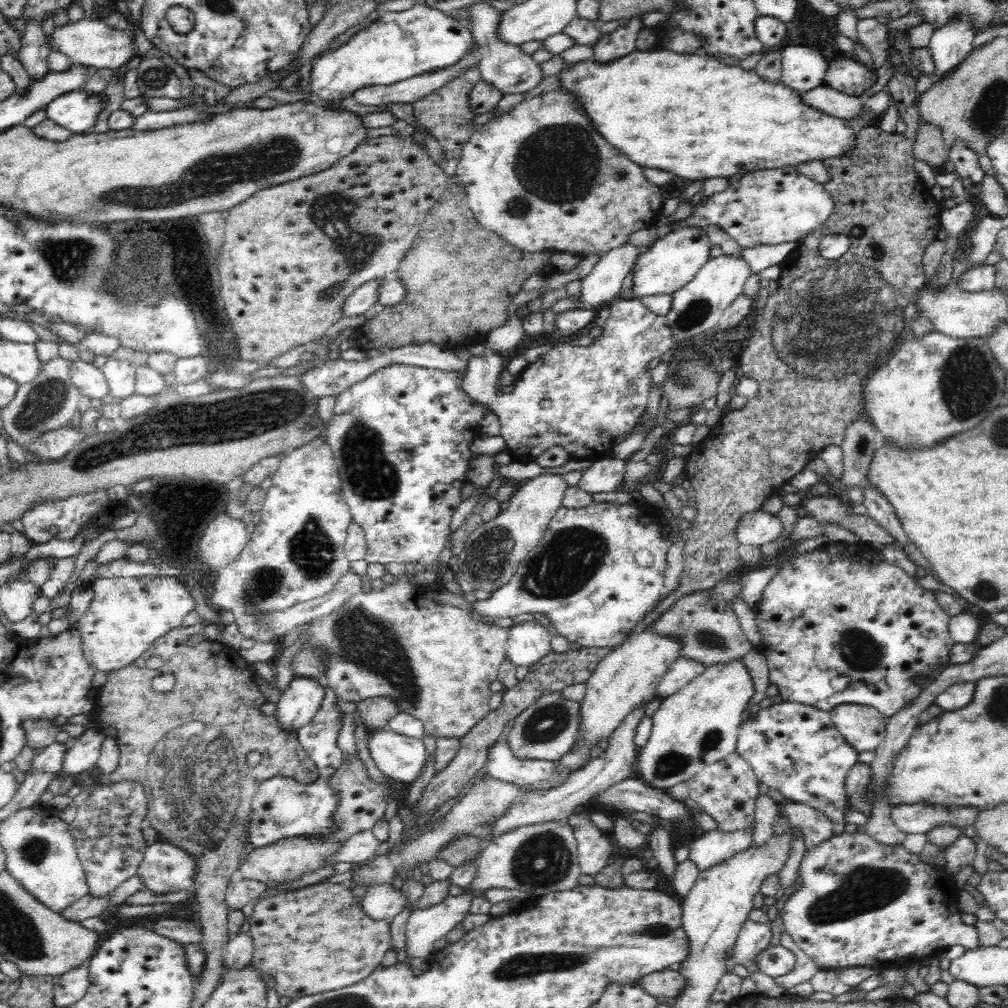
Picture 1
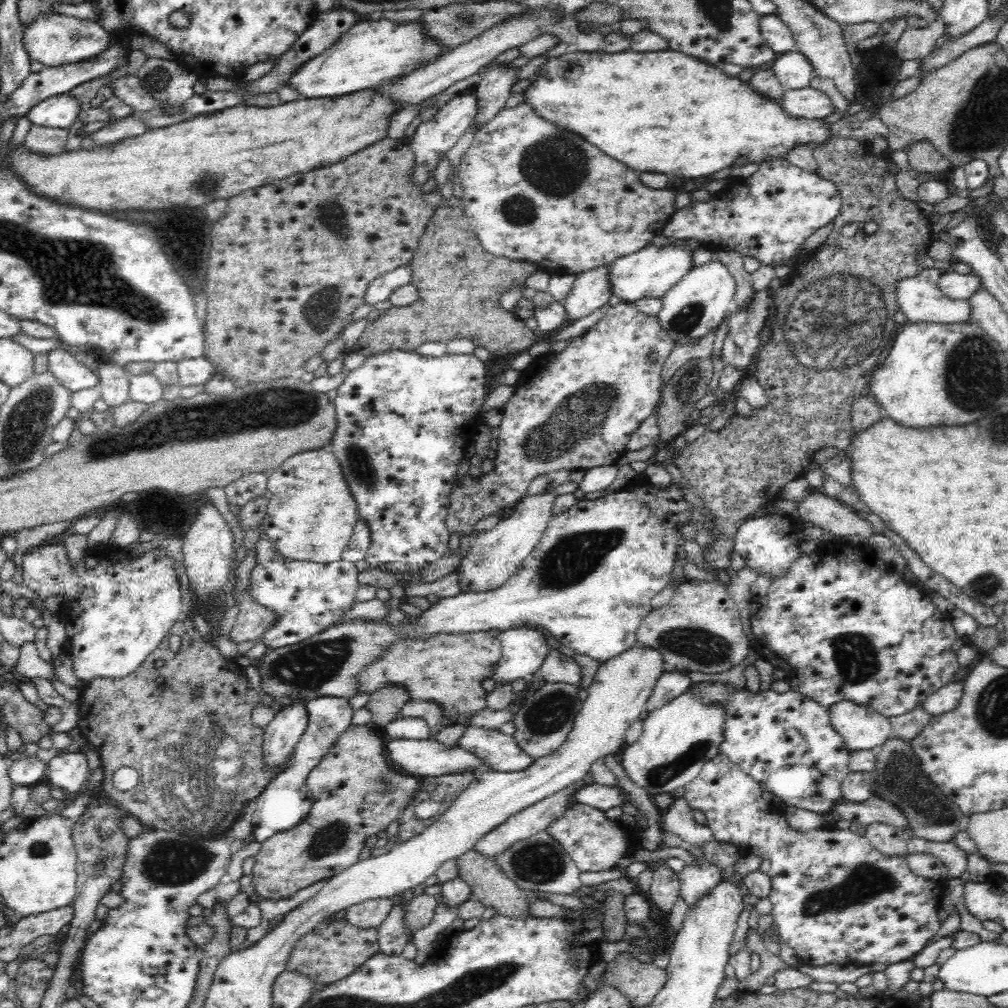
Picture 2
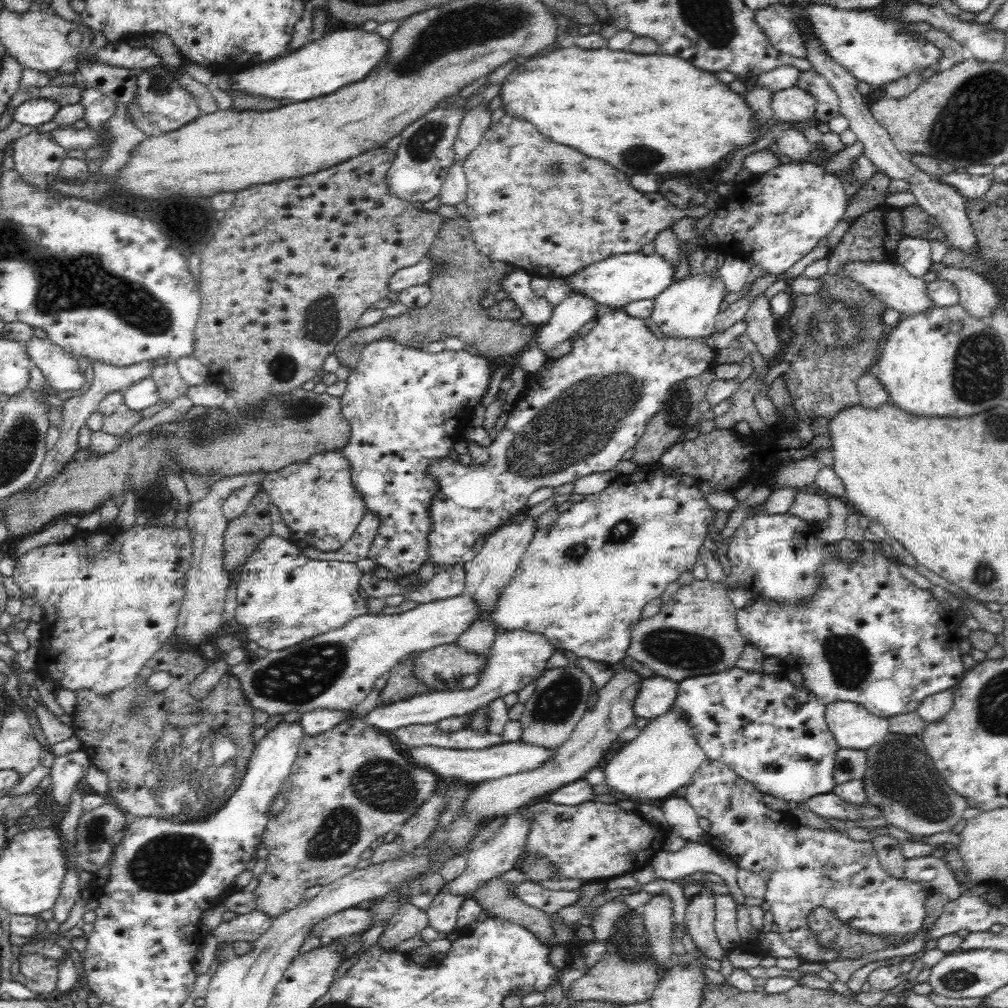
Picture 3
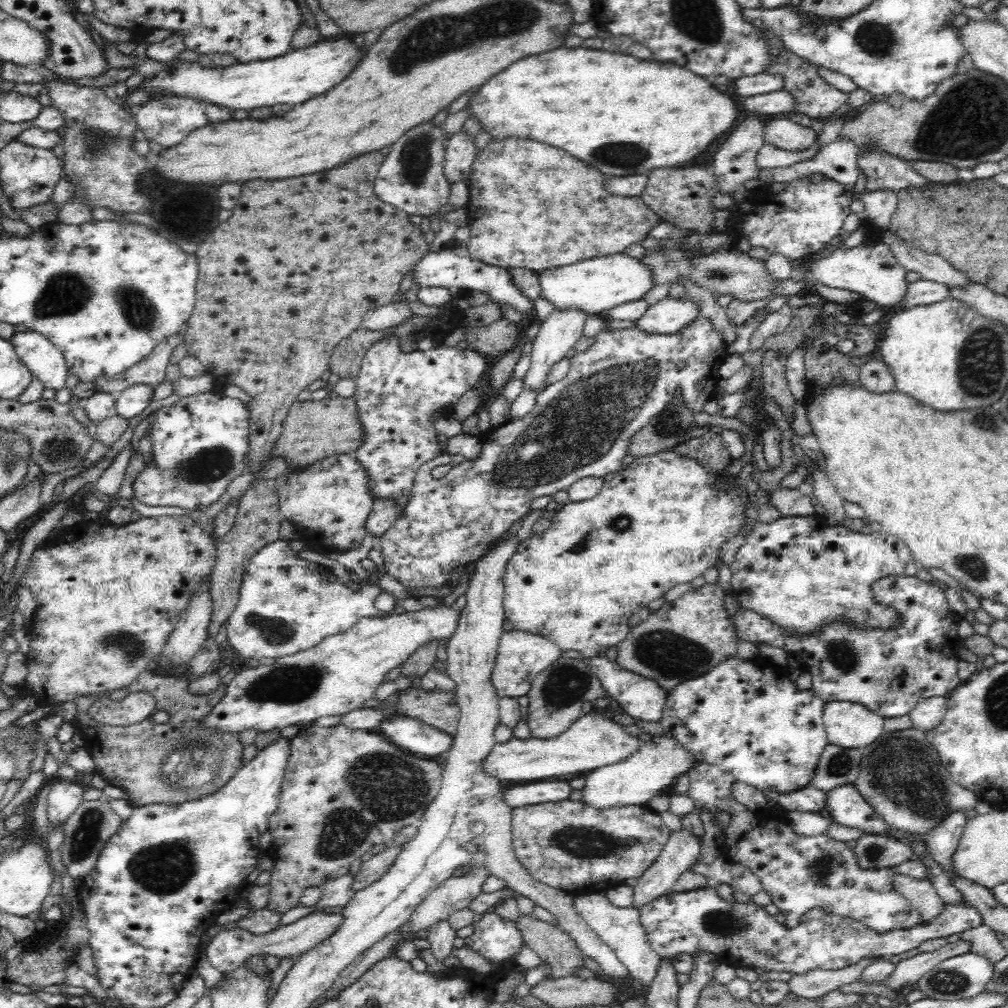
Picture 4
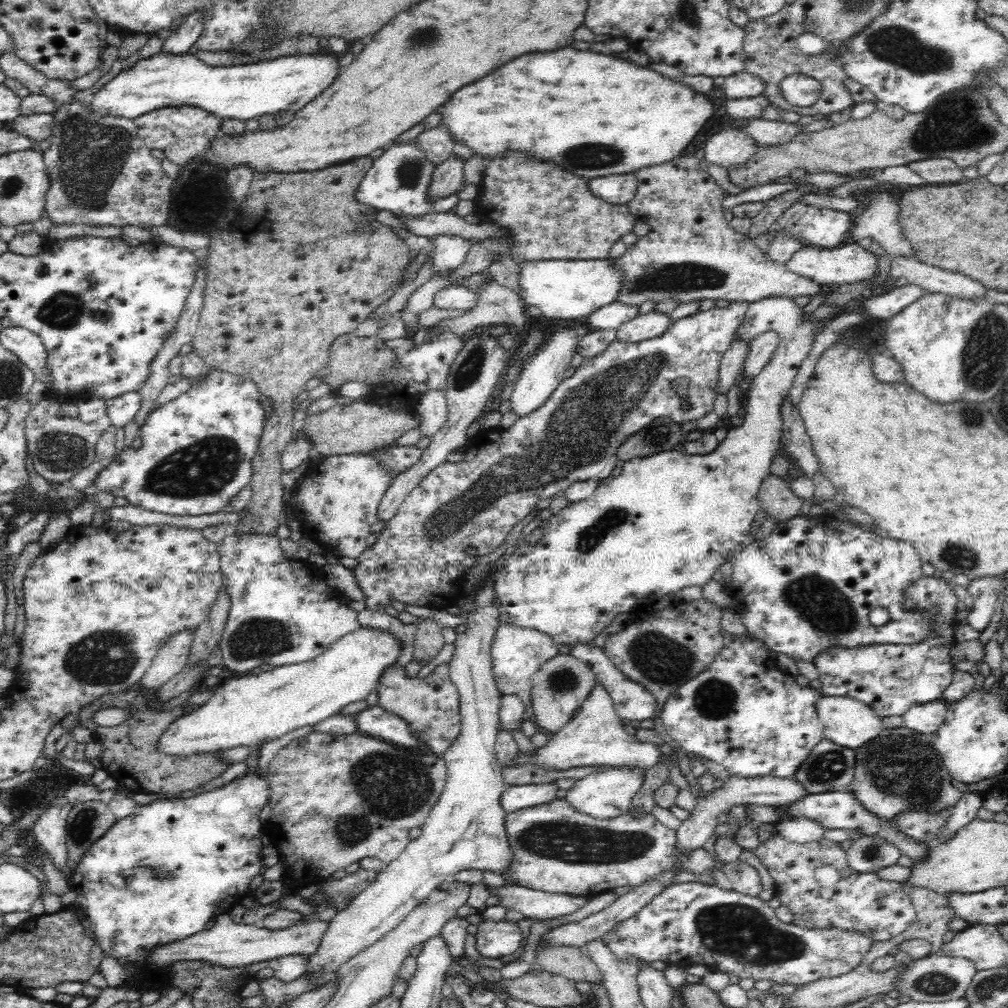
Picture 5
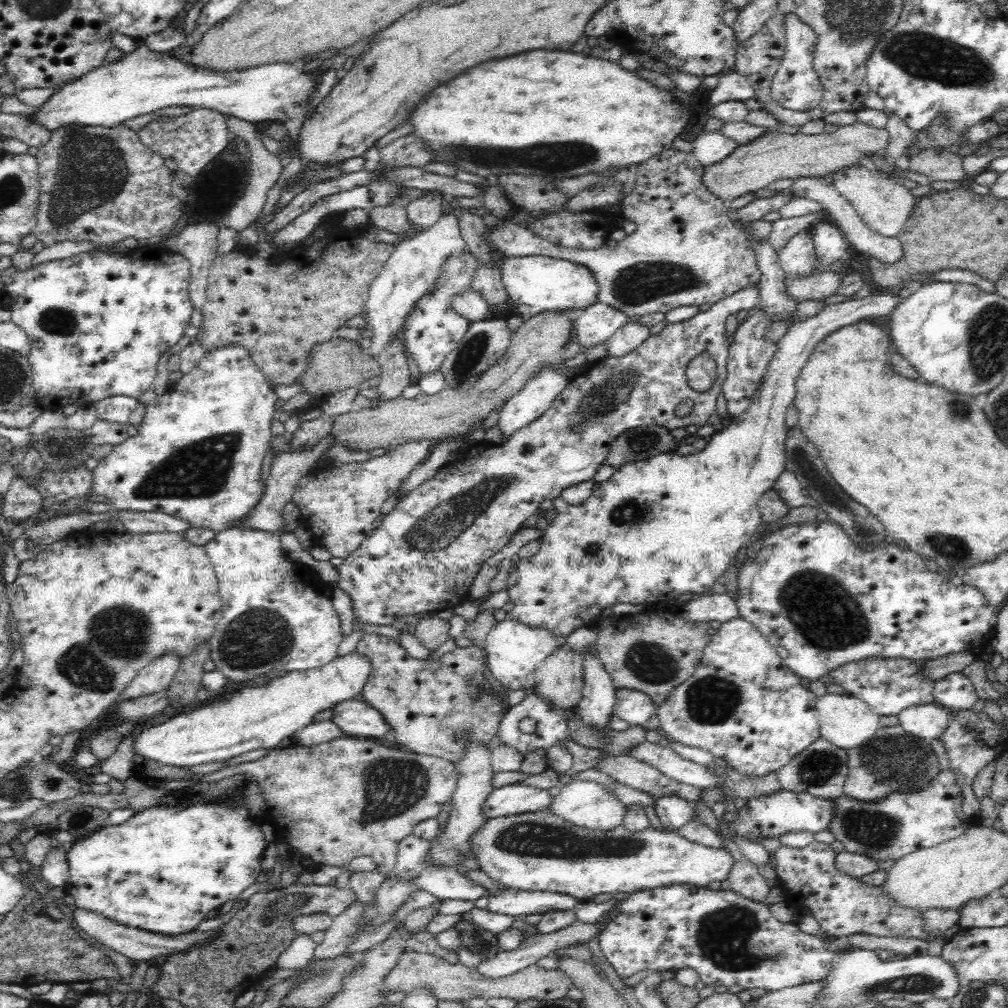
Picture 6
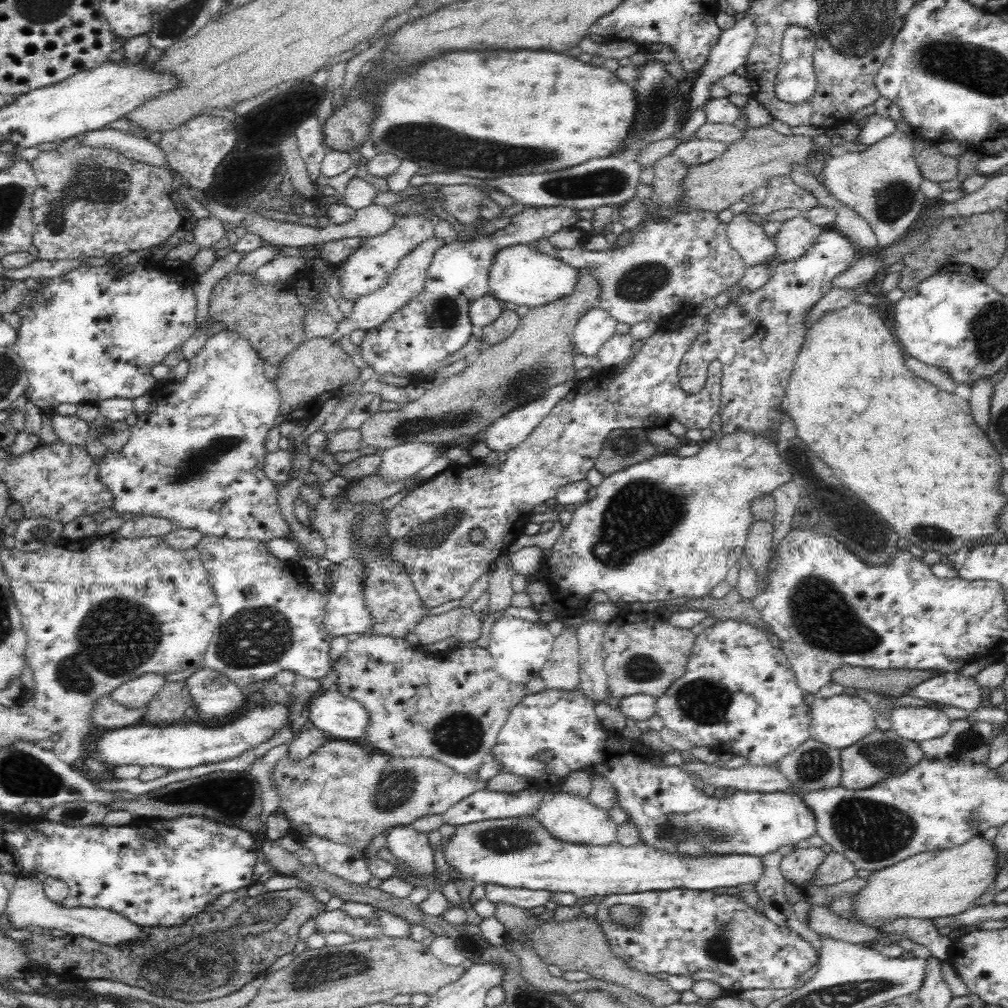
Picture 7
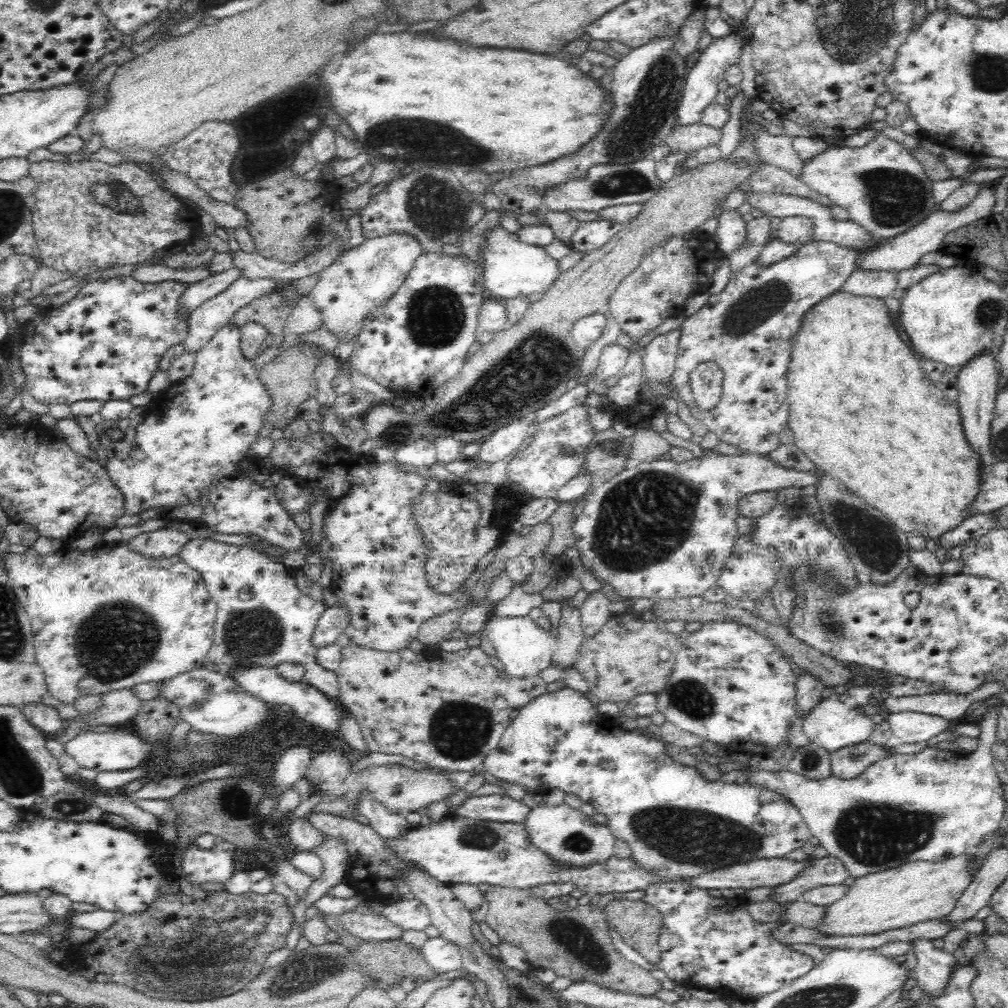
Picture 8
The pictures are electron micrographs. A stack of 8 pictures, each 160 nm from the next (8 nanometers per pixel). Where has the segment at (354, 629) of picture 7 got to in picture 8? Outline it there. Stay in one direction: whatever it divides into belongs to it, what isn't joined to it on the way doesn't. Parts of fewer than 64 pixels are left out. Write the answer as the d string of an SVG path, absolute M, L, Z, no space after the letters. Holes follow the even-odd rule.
M340 605L328 607L317 620L310 641L316 650L334 644L338 635L344 633L346 626L348 626L348 611Z

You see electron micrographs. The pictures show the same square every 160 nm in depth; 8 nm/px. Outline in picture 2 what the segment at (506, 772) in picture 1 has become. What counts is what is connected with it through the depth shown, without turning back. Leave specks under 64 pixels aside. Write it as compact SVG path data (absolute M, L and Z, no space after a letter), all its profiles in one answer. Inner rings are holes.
M469 726L456 744L475 753L498 772L520 772L533 760L518 746L513 736L502 734L499 730Z

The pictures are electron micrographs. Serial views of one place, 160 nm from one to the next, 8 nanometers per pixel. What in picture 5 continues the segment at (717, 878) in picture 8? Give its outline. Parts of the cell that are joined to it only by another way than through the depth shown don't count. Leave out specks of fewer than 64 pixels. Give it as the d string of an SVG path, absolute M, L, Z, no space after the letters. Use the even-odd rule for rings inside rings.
M563 799L506 813L504 832L508 847L512 851L512 860L500 875L508 884L532 888L542 892L569 894L591 899L594 895L607 891L619 891L622 886L635 887L643 882L655 879L659 874L669 871L691 872L694 876L713 874L718 869L716 857L710 855L704 846L692 848L690 852L681 852L677 846L677 832L660 823L654 815L633 818L629 813L610 820L596 820L578 813Z

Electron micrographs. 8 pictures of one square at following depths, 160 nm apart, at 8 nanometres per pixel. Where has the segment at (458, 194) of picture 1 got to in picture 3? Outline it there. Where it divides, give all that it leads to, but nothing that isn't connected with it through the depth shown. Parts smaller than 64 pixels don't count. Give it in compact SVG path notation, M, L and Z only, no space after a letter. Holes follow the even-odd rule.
M460 217L458 220L443 224L438 231L434 244L432 244L432 250L428 252L427 256L436 264L441 264L445 268L445 273L433 278L427 284L433 292L432 300L422 308L410 309L407 314L396 316L396 318L386 317L382 322L378 322L376 326L360 327L347 334L335 346L332 354L338 358L340 365L348 368L349 372L352 372L358 366L361 352L368 344L384 338L391 338L405 347L426 350L430 343L444 341L446 338L456 336L465 345L472 344L472 346L476 346L479 355L486 358L496 358L496 356L504 356L504 354L516 354L518 350L524 349L526 344L533 340L534 332L538 328L537 325L521 326L516 321L491 320L485 314L485 310L478 304L482 296L494 294L494 292L500 290L500 285L498 284L500 284L502 276L512 272L515 268L508 263L501 263L482 255L476 249L475 242L471 236L469 222L466 219Z

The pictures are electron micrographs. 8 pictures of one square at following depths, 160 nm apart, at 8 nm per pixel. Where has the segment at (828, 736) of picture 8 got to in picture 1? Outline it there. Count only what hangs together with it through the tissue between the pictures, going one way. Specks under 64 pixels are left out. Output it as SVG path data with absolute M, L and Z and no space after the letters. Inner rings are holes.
M845 703L829 710L832 723L856 752L870 752L886 736L887 718L876 708Z

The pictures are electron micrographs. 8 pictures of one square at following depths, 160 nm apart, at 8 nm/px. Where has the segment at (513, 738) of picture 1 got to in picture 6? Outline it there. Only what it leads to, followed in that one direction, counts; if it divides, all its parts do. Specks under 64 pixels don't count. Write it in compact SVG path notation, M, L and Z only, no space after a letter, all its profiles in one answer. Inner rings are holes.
M566 642L543 663L536 672L536 682L532 688L538 697L570 709L580 703L583 682L583 656L572 650Z

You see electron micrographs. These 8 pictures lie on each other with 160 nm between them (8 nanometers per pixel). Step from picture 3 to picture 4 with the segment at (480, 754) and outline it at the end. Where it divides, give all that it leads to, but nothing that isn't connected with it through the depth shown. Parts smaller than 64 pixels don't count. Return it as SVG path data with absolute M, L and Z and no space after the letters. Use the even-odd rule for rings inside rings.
M591 706L585 716L578 718L559 736L548 739L532 737L528 740L514 737L508 743L496 743L484 761L484 770L501 781L542 781L554 779L561 774L591 771L630 758L642 742L628 734L625 726L616 723L605 714L604 710Z

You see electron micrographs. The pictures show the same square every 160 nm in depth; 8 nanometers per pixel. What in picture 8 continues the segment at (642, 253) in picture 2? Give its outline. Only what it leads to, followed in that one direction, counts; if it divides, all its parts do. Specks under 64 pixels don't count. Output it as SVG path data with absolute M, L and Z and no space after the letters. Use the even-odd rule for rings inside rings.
M496 225L485 232L478 249L484 275L484 288L492 299L510 300L520 294L537 298L545 293L559 276L558 263L548 257L544 247L525 244L520 241L517 234L506 231L501 225Z

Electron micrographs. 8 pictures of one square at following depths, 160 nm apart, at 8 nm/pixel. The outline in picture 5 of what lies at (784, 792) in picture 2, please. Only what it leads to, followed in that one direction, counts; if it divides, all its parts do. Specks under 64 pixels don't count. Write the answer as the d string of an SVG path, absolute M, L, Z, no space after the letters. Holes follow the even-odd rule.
M748 632L746 635L733 635L730 640L730 646L722 646L720 652L714 657L714 661L710 664L704 672L692 678L686 685L681 685L668 699L664 708L660 713L660 718L664 723L664 728L670 738L676 741L686 752L694 753L696 757L702 760L712 760L716 764L722 764L730 774L742 776L746 778L760 777L766 775L774 775L778 778L791 778L794 772L798 770L798 766L804 762L804 758L808 756L808 752L820 742L825 739L823 734L823 725L817 719L816 704L822 697L822 692L814 690L811 687L803 688L797 684L794 676L785 673L777 666L777 654L770 651L770 649L755 636L751 636Z

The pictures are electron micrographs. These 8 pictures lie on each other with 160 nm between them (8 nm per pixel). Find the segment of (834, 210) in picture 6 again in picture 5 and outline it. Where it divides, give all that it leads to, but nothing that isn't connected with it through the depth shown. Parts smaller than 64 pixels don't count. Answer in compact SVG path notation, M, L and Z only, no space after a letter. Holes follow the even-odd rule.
M891 257L892 279L902 278L925 293L941 292L968 300L985 298L986 287L970 277L918 262L915 257Z

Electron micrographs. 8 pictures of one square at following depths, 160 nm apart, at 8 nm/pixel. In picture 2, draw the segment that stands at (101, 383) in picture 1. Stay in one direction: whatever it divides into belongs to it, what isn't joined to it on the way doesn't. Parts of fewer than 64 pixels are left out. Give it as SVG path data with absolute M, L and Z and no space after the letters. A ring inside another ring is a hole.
M60 347L50 350L46 355L48 355L47 370L60 385L66 387L71 393L96 386L98 382L96 375L83 365L82 358Z

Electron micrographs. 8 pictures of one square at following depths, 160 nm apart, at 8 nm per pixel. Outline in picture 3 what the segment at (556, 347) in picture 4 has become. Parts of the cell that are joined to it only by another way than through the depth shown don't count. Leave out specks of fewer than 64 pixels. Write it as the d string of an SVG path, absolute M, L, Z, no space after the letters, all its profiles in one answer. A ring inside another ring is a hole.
M572 293L553 308L548 323L537 331L533 340L547 357L558 344L586 330L594 322L597 308L598 305L586 295Z

